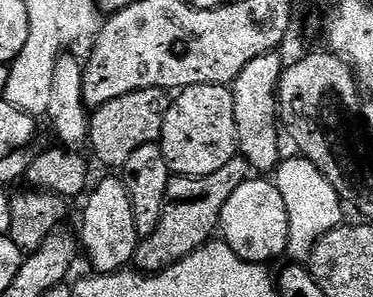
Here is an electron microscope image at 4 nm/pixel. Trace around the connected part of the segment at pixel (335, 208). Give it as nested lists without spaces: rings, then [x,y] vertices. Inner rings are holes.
[[[296,157],[283,162],[273,176],[287,208],[288,215],[288,249],[286,254],[297,259],[308,258],[318,240],[327,232],[342,226],[343,201],[334,186],[327,181],[325,175],[319,173],[319,169],[312,165],[309,159]],[[343,208],[343,209],[342,209]]]

